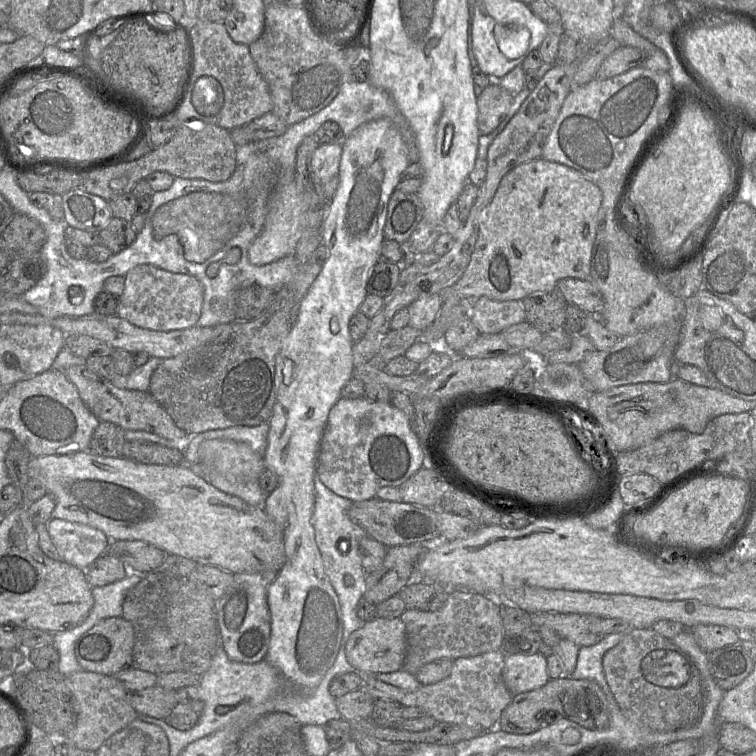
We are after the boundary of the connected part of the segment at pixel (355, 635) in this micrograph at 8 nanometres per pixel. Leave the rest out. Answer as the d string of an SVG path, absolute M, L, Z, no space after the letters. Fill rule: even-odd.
M372 618L355 630L345 644L348 662L363 676L401 670L407 651L406 630L400 618Z

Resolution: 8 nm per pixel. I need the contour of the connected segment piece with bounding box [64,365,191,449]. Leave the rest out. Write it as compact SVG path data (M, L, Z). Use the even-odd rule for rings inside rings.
M85 365L71 366L64 370L64 374L74 384L86 407L100 422L112 423L124 431L152 433L182 444L183 449L186 448L191 436L174 423L169 414L148 392L119 389L110 381L90 371Z

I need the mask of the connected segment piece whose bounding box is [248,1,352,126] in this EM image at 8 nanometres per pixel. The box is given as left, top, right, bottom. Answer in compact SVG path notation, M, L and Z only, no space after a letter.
M283 1L266 6L263 33L248 47L258 71L269 86L272 112L288 126L325 108L341 86L352 79L345 52L314 35L303 8L290 7Z

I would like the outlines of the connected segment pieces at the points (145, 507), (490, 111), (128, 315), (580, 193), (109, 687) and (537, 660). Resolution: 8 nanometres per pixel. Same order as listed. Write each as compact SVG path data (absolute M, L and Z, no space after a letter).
M85 451L32 458L28 468L29 477L39 480L46 487L47 492L55 499L55 508L51 515L52 519L61 519L90 526L103 532L110 541L143 541L163 550L167 555L188 558L198 563L198 565L218 567L233 575L271 570L280 571L285 564L286 554L283 529L275 524L261 508L249 506L240 498L216 489L199 476L189 465L144 465L127 458L109 458Z
M492 81L477 96L478 128L480 134L490 134L504 119L514 96L505 90L498 81Z
M150 264L138 265L125 275L125 288L119 297L116 315L129 323L154 331L183 330L196 326L203 304L203 286L193 276L171 273Z
M542 157L516 166L502 178L492 201L482 211L478 240L471 261L461 279L444 293L439 293L443 294L443 301L449 296L457 296L461 300L475 300L481 297L487 297L497 301L523 300L533 293L549 293L555 291L557 283L565 278L590 279L592 248L596 238L598 212L601 207L602 198L600 188L572 167L552 162Z
M78 671L66 676L66 685L72 694L76 723L74 729L65 734L62 739L81 750L98 750L99 747L112 735L137 719L138 713L127 700L127 690L114 676L107 676L88 671Z
M539 652L531 655L518 653L506 655L502 678L513 696L547 684L550 677L546 659L547 657Z

